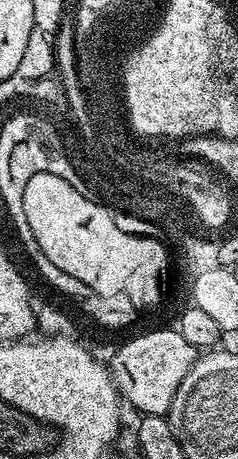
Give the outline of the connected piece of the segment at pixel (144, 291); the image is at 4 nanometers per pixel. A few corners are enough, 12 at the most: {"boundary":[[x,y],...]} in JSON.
{"boundary":[[55,174],[23,210],[40,255],[90,293],[156,302],[161,248]]}

